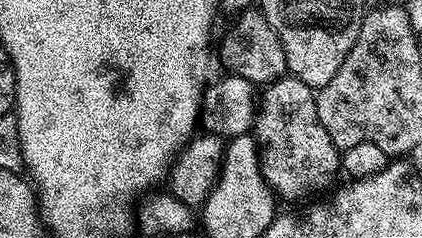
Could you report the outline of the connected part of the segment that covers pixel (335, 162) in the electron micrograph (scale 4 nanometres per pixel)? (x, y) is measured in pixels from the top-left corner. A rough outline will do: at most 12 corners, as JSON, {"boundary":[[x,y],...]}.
{"boundary":[[288,75],[257,101],[259,166],[280,202],[330,190],[341,151],[316,90]]}

